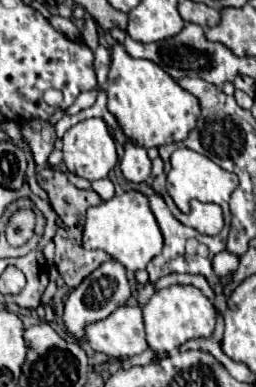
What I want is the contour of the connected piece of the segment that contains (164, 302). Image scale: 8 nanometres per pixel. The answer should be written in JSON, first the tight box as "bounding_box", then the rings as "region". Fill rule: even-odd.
{"bounding_box":[143,286,217,352],"region":[[[169,286],[163,290],[157,290],[153,298],[143,306],[143,322],[145,322],[145,334],[147,344],[153,352],[171,352],[179,346],[183,346],[187,340],[193,338],[211,338],[215,330],[217,312],[207,296],[201,294],[195,286]]]}

